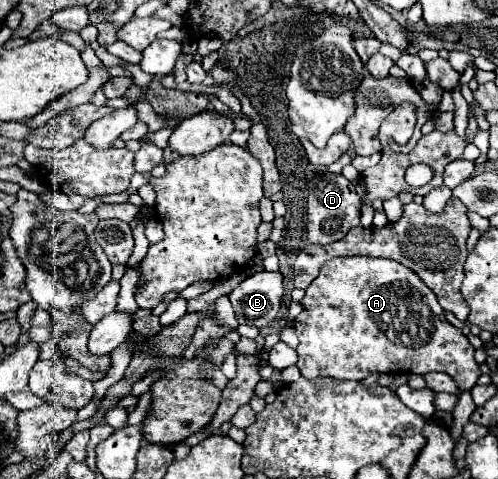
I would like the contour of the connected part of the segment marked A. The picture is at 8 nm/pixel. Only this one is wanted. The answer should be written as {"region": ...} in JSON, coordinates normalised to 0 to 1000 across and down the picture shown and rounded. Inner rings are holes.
{"region":[[[735,532],[675,537],[647,553],[643,574],[618,595],[606,633],[606,653],[594,662],[598,699],[598,770],[610,791],[667,787],[679,795],[727,795],[739,779],[863,779],[888,775],[904,783],[920,816],[944,816],[960,787],[964,766],[952,754],[952,724],[928,695],[908,695],[876,616],[843,587],[831,566],[807,557],[787,541],[747,541]]]}

